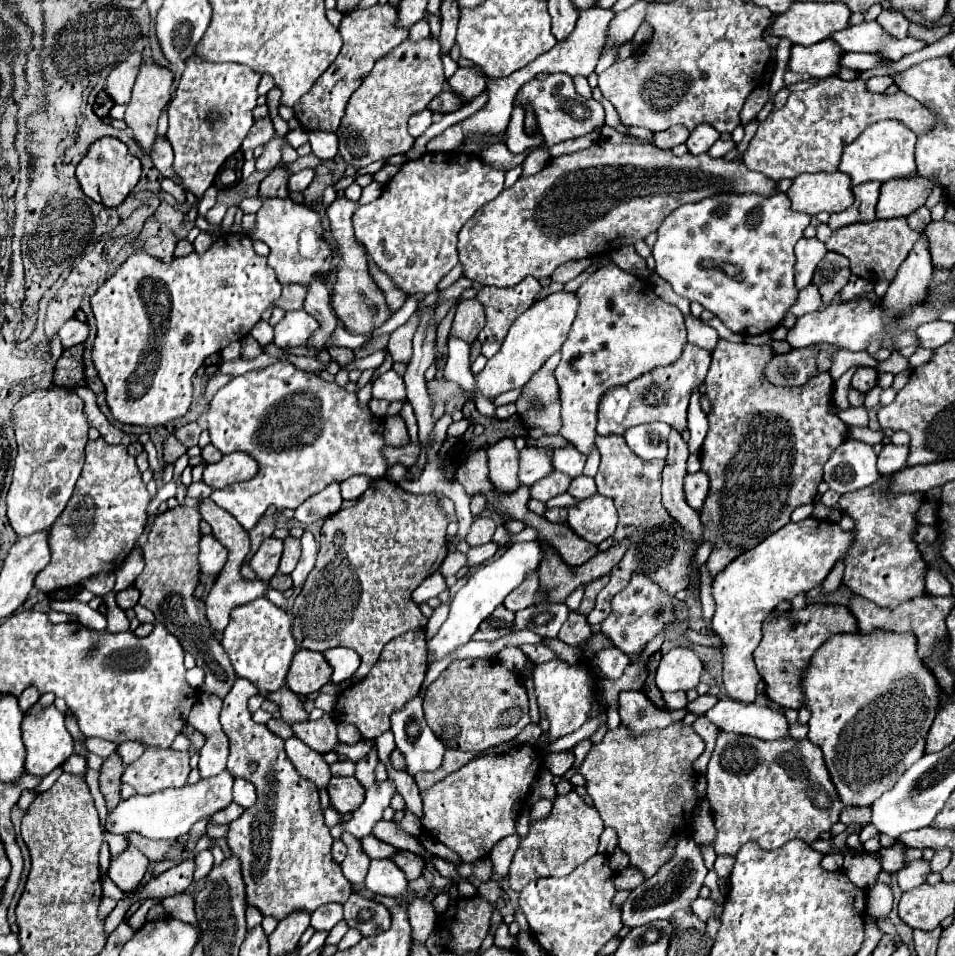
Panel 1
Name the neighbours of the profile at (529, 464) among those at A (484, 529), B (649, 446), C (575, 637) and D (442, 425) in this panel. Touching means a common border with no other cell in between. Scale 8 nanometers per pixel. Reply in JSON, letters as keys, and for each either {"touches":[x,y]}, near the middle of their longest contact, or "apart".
{"A":"apart","B":"apart","C":"apart","D":"apart"}

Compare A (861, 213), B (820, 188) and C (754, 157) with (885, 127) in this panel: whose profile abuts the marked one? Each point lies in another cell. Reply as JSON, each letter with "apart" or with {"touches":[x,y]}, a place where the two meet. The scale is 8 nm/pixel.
{"A":{"touches":[867,181]},"B":{"touches":[847,175]},"C":{"touches":[870,125]}}

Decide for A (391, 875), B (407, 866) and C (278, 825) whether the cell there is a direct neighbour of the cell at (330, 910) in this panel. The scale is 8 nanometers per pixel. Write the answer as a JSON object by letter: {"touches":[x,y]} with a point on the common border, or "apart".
{"A":"apart","B":"apart","C":{"touches":[327,903]}}

